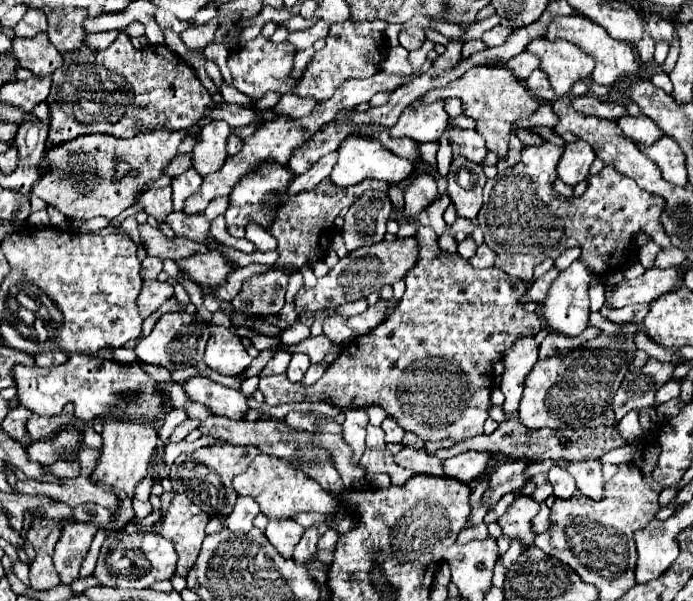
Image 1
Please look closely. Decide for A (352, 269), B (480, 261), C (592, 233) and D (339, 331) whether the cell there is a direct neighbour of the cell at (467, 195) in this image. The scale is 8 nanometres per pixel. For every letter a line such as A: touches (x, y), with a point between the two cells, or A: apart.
A: apart
B: apart
C: touches (482, 197)
D: apart

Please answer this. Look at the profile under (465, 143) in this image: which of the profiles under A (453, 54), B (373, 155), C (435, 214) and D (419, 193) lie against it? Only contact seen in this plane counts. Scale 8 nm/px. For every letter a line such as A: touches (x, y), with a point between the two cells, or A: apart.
A: apart
B: apart
C: apart
D: apart

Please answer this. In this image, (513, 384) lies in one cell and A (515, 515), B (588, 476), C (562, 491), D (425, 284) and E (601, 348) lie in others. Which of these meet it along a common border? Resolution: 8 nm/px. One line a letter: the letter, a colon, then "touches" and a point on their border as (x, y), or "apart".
A: apart
B: apart
C: apart
D: touches (514, 342)
E: touches (524, 383)

